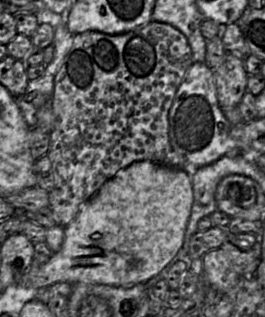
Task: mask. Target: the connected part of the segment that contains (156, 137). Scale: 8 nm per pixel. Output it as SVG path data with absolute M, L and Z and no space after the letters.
M150 21L133 31L109 35L97 31L75 34L73 44L54 79L51 107L55 125L47 155L52 163L54 187L49 207L57 226L67 226L80 207L119 170L138 161L181 168L182 160L169 141L169 111L175 94L193 64L185 35L167 23Z

